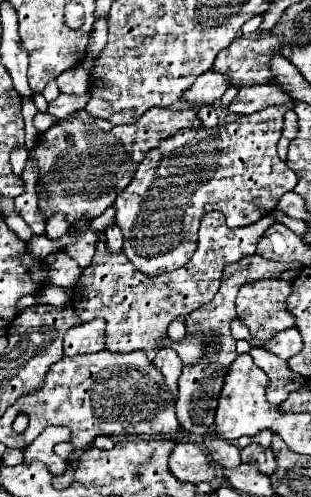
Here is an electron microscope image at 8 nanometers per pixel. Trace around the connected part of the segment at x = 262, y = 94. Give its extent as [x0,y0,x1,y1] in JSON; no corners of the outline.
[230,84,294,114]

